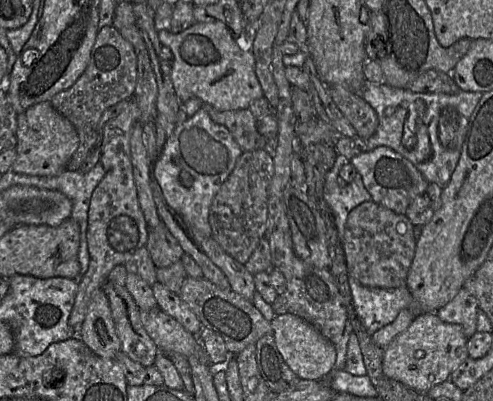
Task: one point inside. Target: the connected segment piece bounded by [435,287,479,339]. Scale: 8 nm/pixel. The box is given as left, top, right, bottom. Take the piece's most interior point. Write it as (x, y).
(463, 308)

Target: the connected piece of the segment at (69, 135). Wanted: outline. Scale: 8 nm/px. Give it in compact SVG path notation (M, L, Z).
M50 101L32 105L17 115L16 158L11 170L28 176L55 176L66 169L79 145L72 123L54 109Z

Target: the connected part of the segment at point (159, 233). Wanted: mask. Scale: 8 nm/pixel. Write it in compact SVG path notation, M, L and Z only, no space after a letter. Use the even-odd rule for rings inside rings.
M164 223L148 230L145 247L157 268L168 267L180 261L185 253Z

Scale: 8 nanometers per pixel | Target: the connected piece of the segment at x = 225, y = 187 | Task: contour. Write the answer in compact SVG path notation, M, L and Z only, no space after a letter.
M244 151L212 200L209 211L212 237L230 256L242 264L248 261L260 239L265 236L268 192L273 174L273 157L268 151Z

